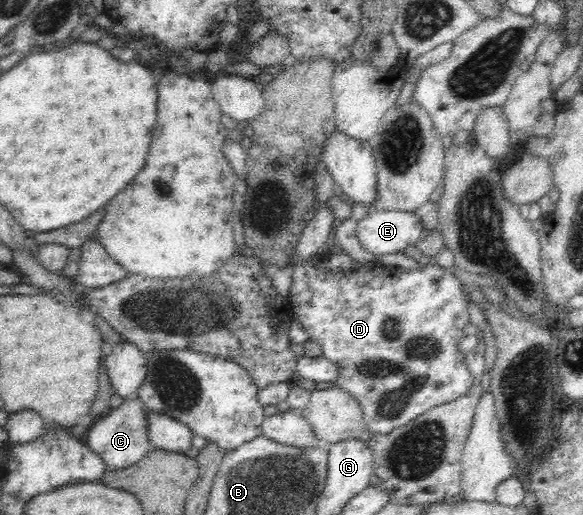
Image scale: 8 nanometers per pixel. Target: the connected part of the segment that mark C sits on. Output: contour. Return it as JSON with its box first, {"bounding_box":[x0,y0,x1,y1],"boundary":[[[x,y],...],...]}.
{"bounding_box":[85,398,151,470],"boundary":[[[136,398],[125,399],[117,409],[111,409],[107,416],[95,420],[85,432],[88,449],[95,453],[105,465],[106,470],[123,470],[139,462],[150,450],[151,443],[147,440],[147,413],[144,404]]]}

